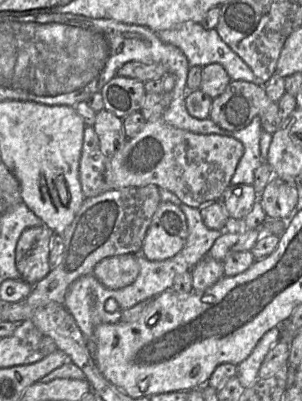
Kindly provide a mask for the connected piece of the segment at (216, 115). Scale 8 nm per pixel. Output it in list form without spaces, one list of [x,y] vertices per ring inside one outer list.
[[[231,80],[225,91],[213,99],[209,118],[225,130],[238,131],[248,126],[256,116],[260,117],[262,130],[270,134],[277,131],[282,123],[278,103],[267,96],[263,85]]]

